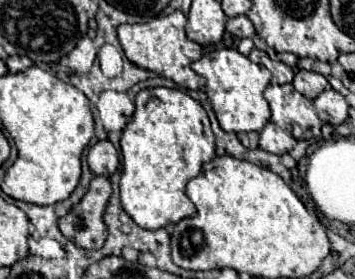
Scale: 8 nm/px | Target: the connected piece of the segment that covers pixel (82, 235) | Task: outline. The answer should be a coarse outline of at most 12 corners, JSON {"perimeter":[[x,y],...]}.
{"perimeter":[[95,176],[57,226],[79,248],[107,238],[109,178]]}

